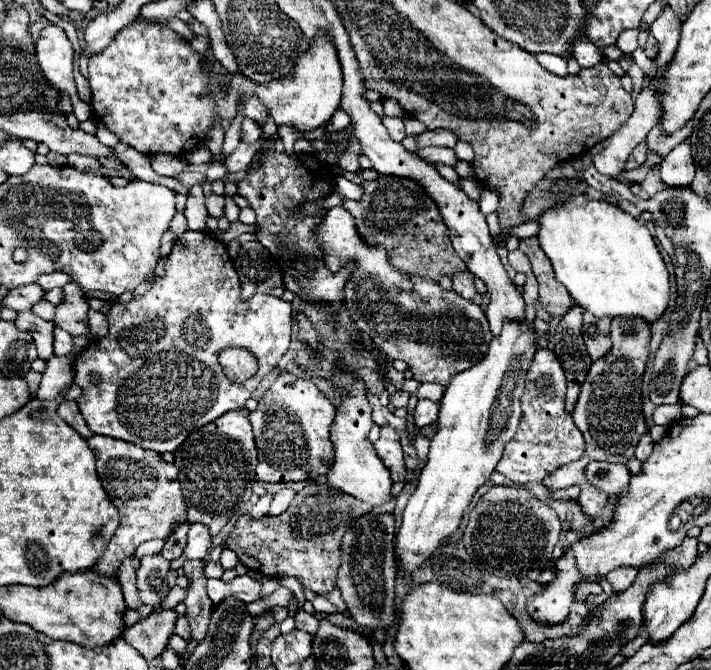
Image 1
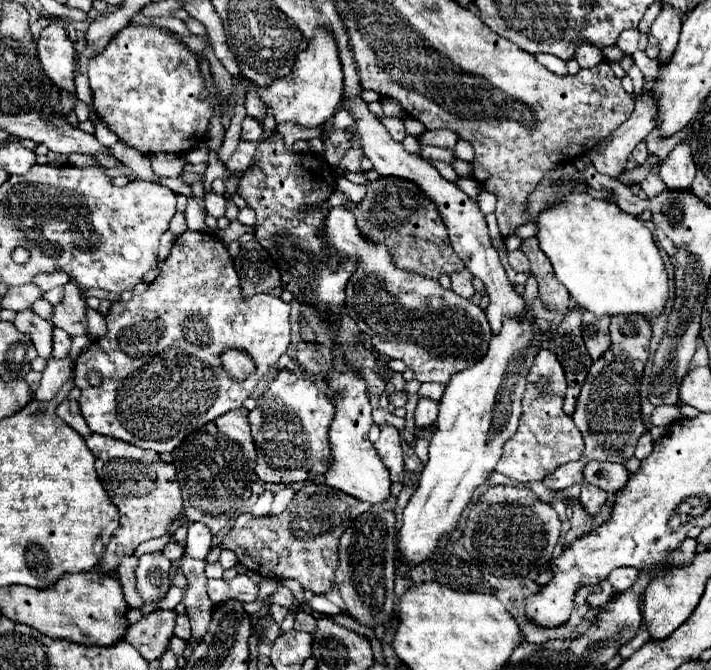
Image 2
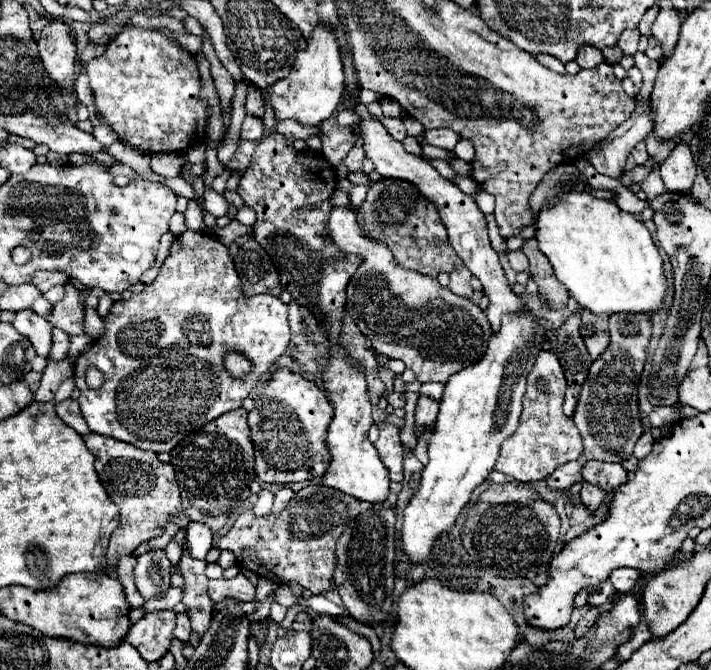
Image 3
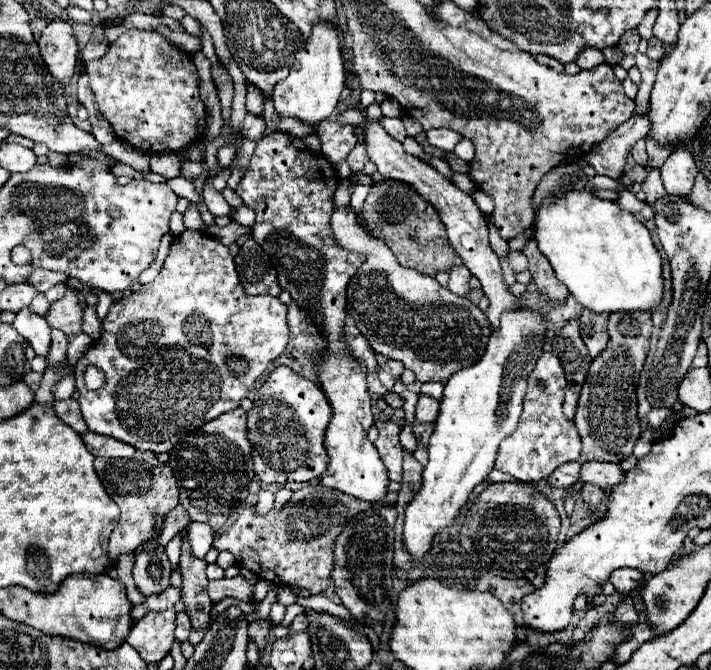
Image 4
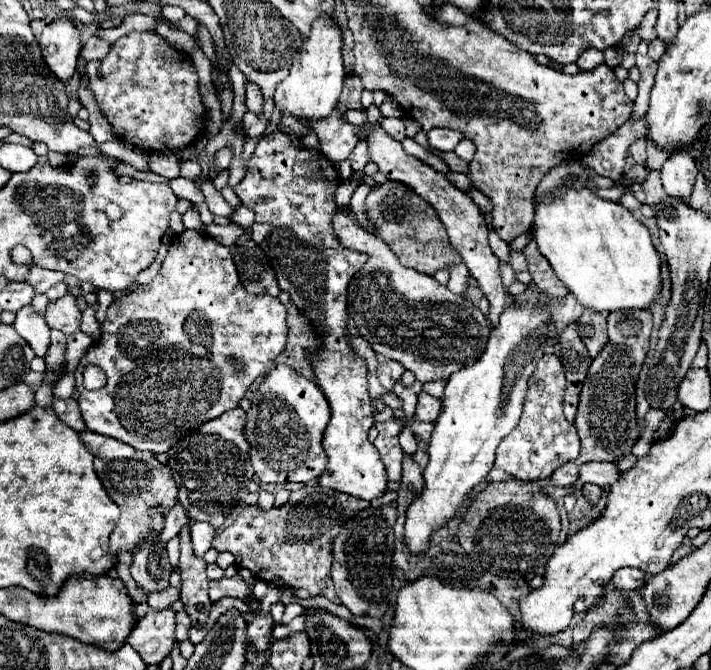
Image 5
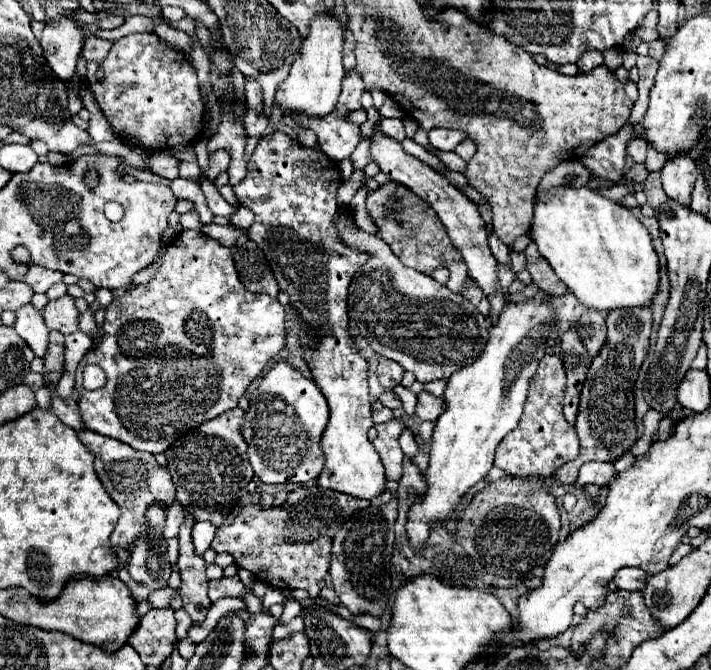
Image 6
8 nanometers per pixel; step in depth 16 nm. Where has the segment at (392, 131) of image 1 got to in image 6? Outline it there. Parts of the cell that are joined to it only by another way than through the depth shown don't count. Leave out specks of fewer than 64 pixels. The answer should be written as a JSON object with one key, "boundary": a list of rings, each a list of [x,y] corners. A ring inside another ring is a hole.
{"boundary":[[[382,118],[382,132],[388,136],[388,138],[392,138],[392,140],[396,140],[396,142],[402,142],[406,136],[404,136],[404,124],[402,124],[402,120],[398,120],[398,118]]]}

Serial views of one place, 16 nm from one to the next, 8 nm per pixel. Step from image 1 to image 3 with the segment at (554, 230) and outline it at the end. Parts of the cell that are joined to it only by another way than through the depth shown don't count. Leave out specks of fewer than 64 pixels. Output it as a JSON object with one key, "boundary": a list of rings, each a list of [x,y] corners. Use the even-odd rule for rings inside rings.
{"boundary":[[[584,190],[584,192],[568,192],[568,194],[564,194],[558,202],[544,204],[544,206],[540,208],[540,212],[536,214],[534,226],[536,226],[536,234],[534,234],[534,238],[538,240],[538,248],[540,248],[540,252],[550,260],[556,278],[568,288],[570,296],[574,296],[576,302],[578,302],[582,308],[588,308],[588,310],[594,312],[594,314],[616,314],[616,312],[648,312],[648,314],[654,314],[654,312],[662,306],[664,296],[666,296],[666,278],[664,278],[662,258],[660,258],[660,254],[658,254],[658,248],[654,246],[652,236],[650,236],[648,228],[644,226],[644,222],[640,222],[634,214],[620,210],[616,202],[600,200],[600,198],[592,198],[592,194],[586,192],[586,190]]]}

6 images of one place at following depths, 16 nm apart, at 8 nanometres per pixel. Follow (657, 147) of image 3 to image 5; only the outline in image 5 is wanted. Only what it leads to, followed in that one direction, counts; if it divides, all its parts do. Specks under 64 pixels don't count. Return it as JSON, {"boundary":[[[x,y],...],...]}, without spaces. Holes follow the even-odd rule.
{"boundary":[[[648,142],[648,160],[646,160],[646,168],[648,168],[648,170],[660,170],[666,158],[668,158],[666,152],[656,150],[656,146],[652,146],[652,144]]]}

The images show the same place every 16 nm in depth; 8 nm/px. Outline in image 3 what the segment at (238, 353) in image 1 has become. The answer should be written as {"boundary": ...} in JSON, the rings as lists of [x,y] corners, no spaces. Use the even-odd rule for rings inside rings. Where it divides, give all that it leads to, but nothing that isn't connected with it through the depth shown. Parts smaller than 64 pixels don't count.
{"boundary":[[[230,352],[228,356],[224,356],[224,362],[226,362],[226,368],[230,370],[230,374],[236,376],[236,378],[248,374],[248,370],[250,370],[250,362],[244,356],[234,354],[234,352]]]}

